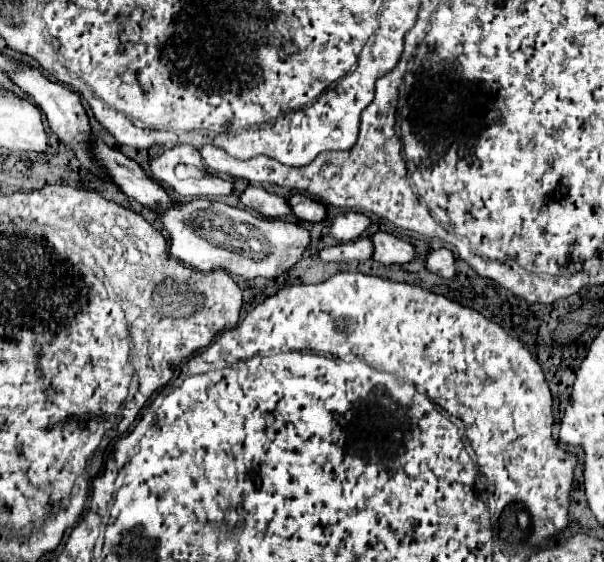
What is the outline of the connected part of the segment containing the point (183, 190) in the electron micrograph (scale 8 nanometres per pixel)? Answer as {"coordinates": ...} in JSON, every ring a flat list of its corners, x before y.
{"coordinates":[[177,144,171,148,161,148,159,154,149,158,149,168,151,168,151,176,169,186,171,190,175,190,181,198,197,198,197,196,209,196,209,198,217,198,217,196,225,196,233,192,233,182,229,180,221,180,217,176,209,176,203,158,199,156,199,152,189,146,189,144]]}

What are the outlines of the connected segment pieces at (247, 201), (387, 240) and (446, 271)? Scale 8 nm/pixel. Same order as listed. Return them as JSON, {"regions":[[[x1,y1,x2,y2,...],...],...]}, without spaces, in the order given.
{"regions":[[[249,184,241,194,239,194,239,202,245,208,251,208,267,218,281,218,291,214,291,208,287,204,287,200,283,196,271,194,267,192,263,186,253,186]],[[375,232,371,236,373,242,373,260,381,264,405,264,411,262,415,256,415,250,409,242,395,238,387,232]],[[447,248,427,250,427,254,425,254,425,268,429,272,435,272,435,274,443,276,443,278,451,278,451,276,455,276,453,254]]]}

